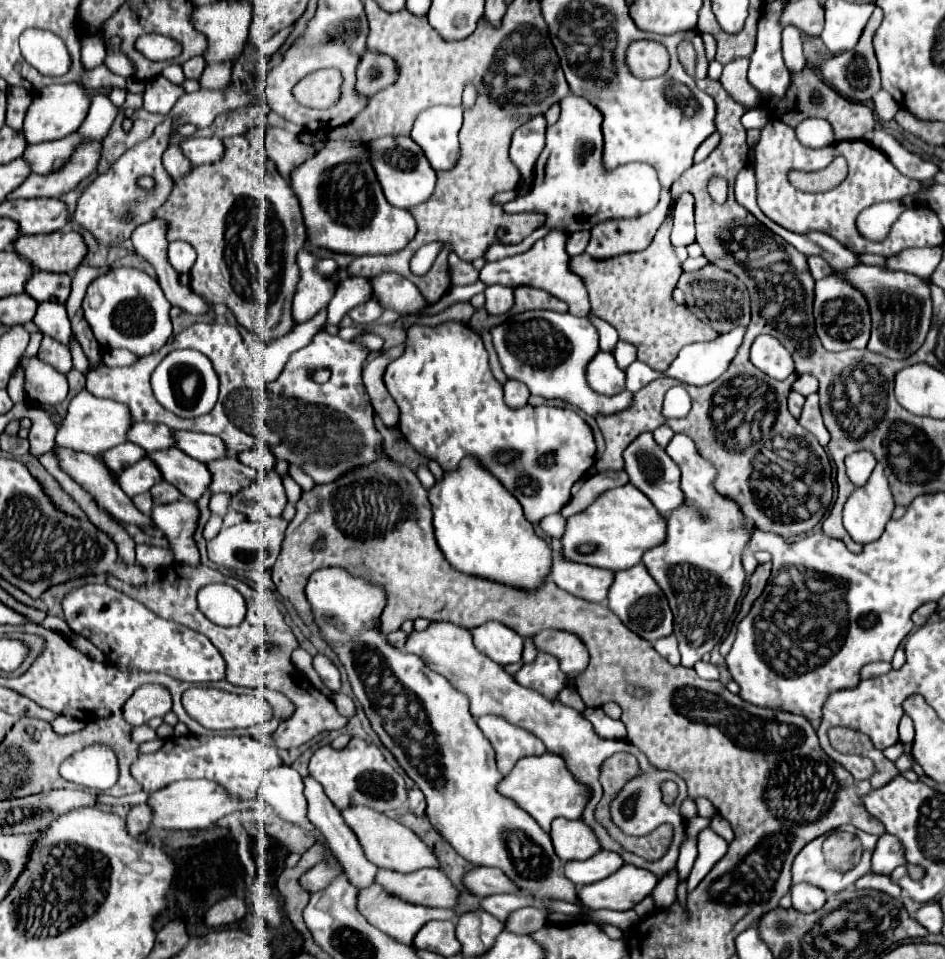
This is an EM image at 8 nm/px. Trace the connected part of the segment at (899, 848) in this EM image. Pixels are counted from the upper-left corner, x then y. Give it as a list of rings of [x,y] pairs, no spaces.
[[[889,833],[881,835],[871,863],[873,863],[873,867],[871,867],[873,873],[891,875],[891,871],[895,867],[905,865],[905,847],[903,847],[903,843],[895,835],[889,835]]]

